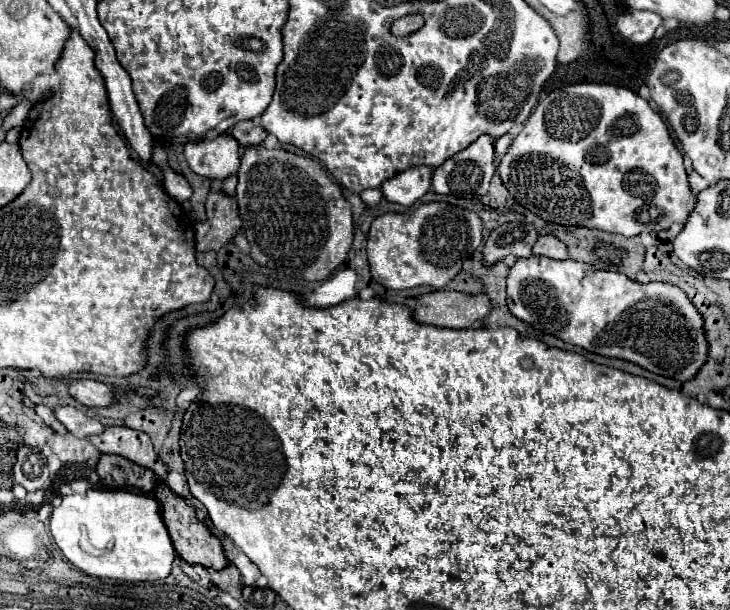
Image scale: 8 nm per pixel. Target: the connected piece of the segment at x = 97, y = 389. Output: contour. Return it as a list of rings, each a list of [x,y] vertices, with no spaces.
[[[75,380],[69,386],[69,396],[89,408],[107,408],[113,404],[113,390],[99,380]]]

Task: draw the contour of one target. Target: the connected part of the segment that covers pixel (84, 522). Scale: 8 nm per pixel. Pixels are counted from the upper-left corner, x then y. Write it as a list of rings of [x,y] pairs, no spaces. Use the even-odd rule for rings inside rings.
[[[91,488],[85,492],[85,496],[81,494],[69,494],[69,496],[63,496],[61,504],[57,508],[53,508],[51,512],[51,534],[53,534],[53,540],[55,544],[59,546],[59,550],[65,554],[65,558],[79,570],[91,574],[91,576],[97,576],[97,578],[111,578],[111,580],[127,580],[127,582],[145,582],[145,580],[163,580],[171,574],[171,564],[173,560],[177,558],[177,552],[173,548],[173,542],[165,530],[165,524],[163,524],[163,518],[161,518],[161,512],[159,512],[159,504],[145,496],[145,494],[135,494],[135,492],[129,492],[129,490],[97,490],[97,488]]]

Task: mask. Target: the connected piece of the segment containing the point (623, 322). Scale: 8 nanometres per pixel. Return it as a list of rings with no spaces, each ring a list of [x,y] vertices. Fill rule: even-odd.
[[[543,256],[519,258],[507,274],[507,306],[513,316],[533,328],[551,334],[567,344],[581,346],[605,358],[621,358],[633,362],[653,374],[675,378],[679,382],[693,380],[707,362],[709,344],[705,338],[705,320],[687,294],[669,282],[635,282],[619,272],[591,270],[591,266],[575,260],[551,260]]]

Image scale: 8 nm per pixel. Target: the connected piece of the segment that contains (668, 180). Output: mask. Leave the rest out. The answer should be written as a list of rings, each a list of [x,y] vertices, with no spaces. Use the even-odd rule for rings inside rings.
[[[593,82],[571,84],[571,86],[565,86],[561,90],[551,92],[547,98],[543,98],[537,104],[535,112],[529,116],[529,120],[523,126],[523,130],[519,132],[519,136],[509,146],[507,154],[503,156],[501,166],[499,166],[499,176],[501,176],[501,182],[505,184],[505,188],[509,190],[509,194],[521,206],[535,212],[545,222],[555,222],[555,224],[561,224],[561,226],[585,226],[585,228],[595,228],[595,230],[603,230],[603,232],[617,232],[617,234],[623,234],[627,238],[639,236],[641,232],[669,230],[673,224],[683,226],[687,222],[689,214],[693,212],[695,198],[697,198],[691,190],[691,184],[689,184],[689,178],[687,178],[687,172],[685,172],[685,164],[683,164],[683,156],[677,150],[677,146],[671,138],[671,132],[665,126],[665,122],[661,120],[661,116],[639,94],[631,92],[625,86],[615,86],[615,84],[593,84]]]

